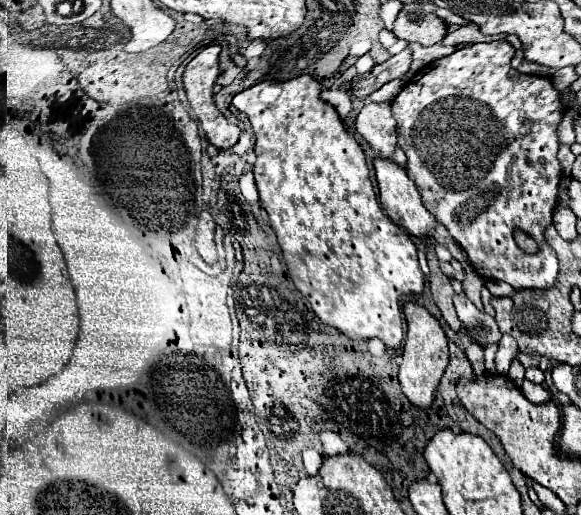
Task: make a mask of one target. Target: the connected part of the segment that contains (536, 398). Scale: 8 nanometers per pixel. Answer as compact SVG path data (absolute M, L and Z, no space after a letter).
M524 380L524 384L522 384L522 394L536 406L542 406L550 400L550 393L545 388L538 384L528 384L528 380Z

